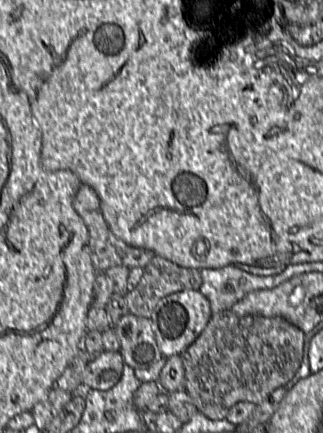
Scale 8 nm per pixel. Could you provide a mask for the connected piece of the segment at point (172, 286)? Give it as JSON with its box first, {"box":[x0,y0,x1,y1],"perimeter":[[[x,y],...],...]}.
{"box":[124,255,202,318],"perimeter":[[[159,255],[143,270],[136,287],[124,295],[129,313],[140,317],[150,318],[162,298],[183,290],[199,290],[202,284],[199,269],[181,267]]]}

